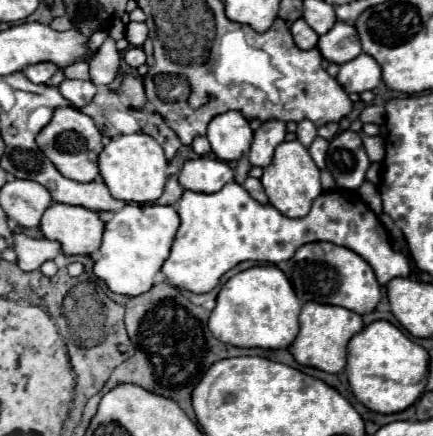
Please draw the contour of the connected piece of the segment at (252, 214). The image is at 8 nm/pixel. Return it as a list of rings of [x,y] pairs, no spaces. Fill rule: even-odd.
[[[233,181],[211,195],[185,191],[175,203],[175,211],[181,217],[181,225],[161,273],[169,285],[197,295],[213,291],[219,279],[241,261],[277,265],[291,259],[301,245],[313,241],[331,241],[355,251],[373,267],[381,285],[387,285],[395,277],[409,277],[411,273],[407,257],[393,251],[389,233],[355,191],[325,191],[313,201],[307,217],[289,219],[273,205],[261,205],[251,199],[243,185]]]

